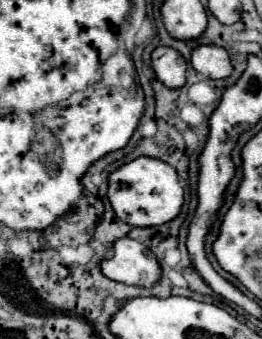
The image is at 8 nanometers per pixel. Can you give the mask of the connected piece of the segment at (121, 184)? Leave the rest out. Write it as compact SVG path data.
M140 156L110 174L108 198L120 220L138 228L146 228L174 220L182 210L184 190L180 186L176 170L170 164L156 158Z

